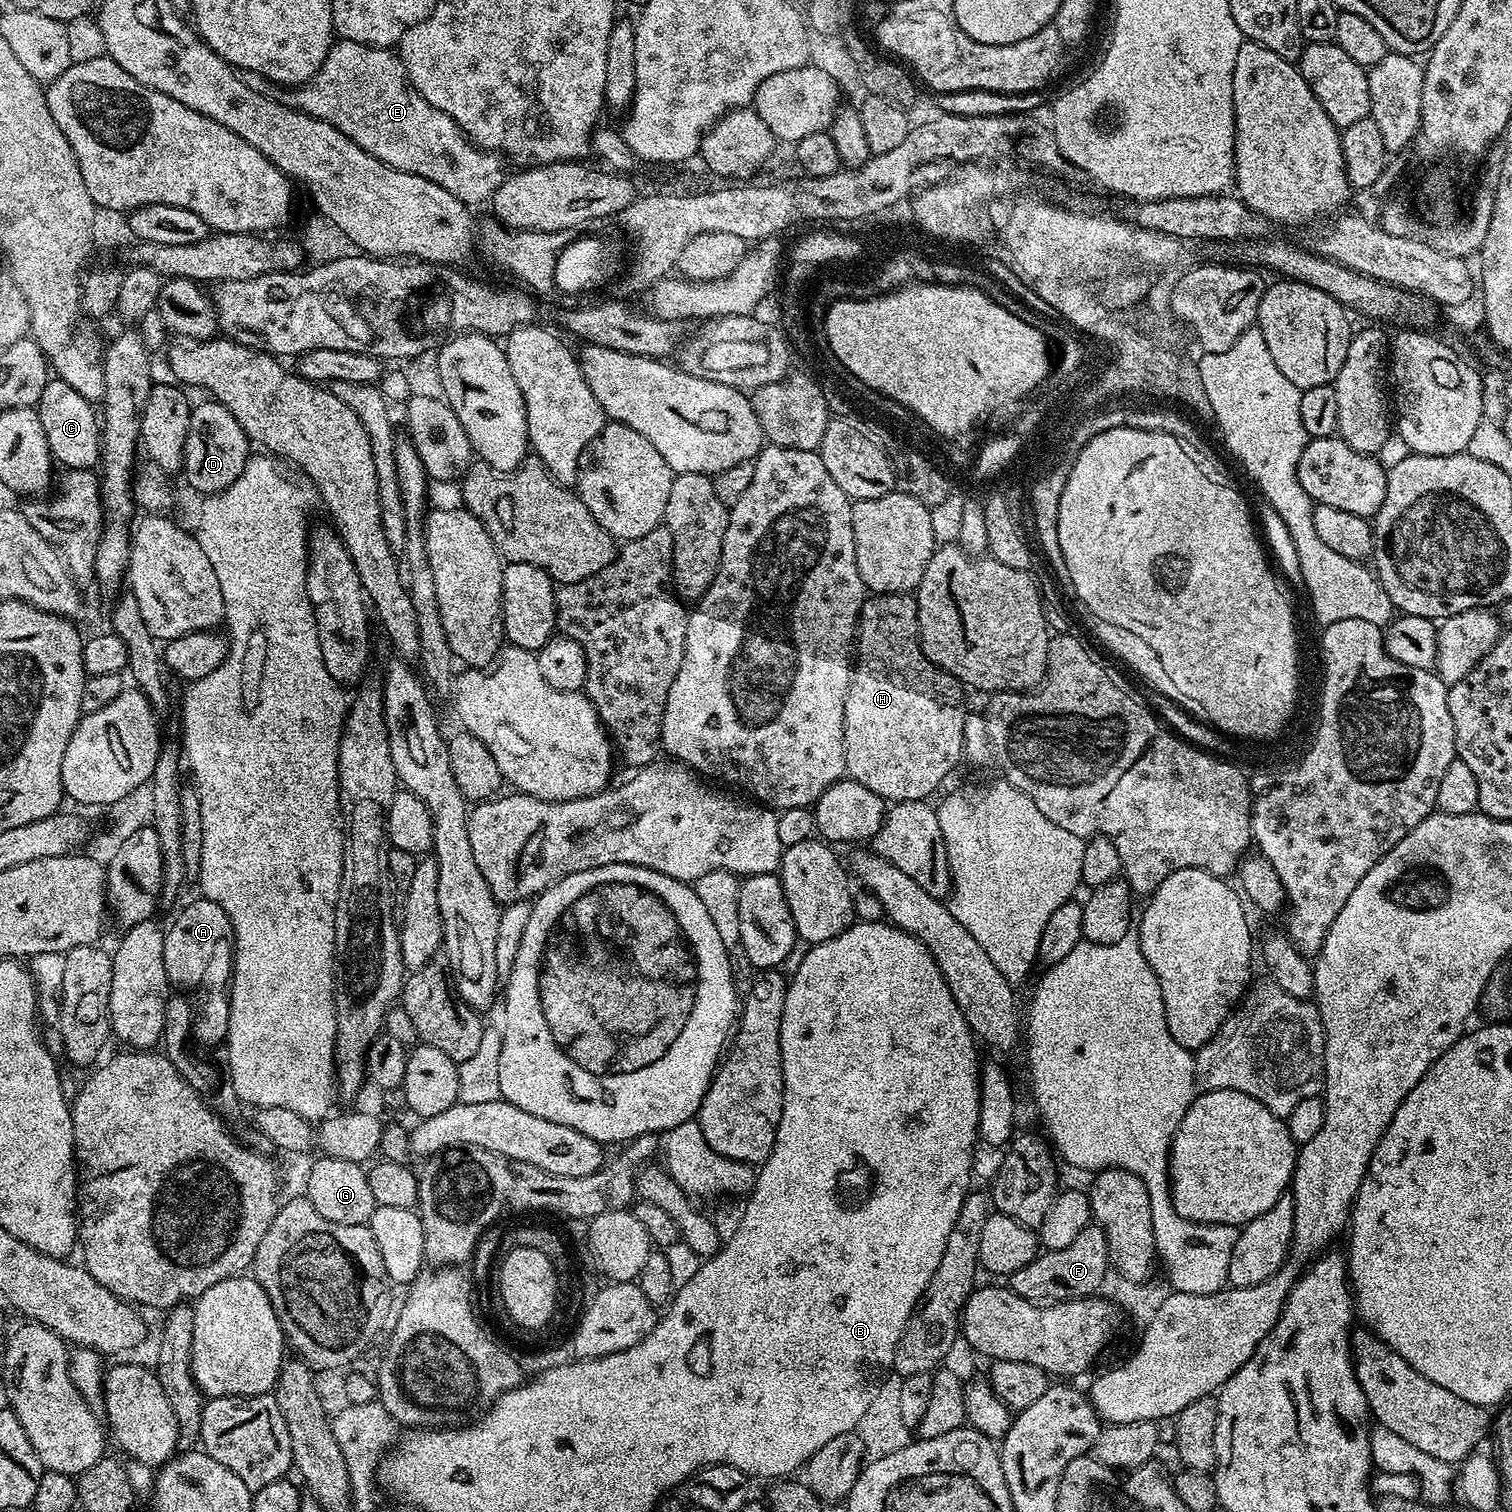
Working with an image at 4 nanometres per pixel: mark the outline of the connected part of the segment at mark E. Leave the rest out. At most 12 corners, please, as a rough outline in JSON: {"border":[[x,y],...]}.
{"border":[[337,39],[289,108],[487,205],[505,157],[430,106],[395,51]]}

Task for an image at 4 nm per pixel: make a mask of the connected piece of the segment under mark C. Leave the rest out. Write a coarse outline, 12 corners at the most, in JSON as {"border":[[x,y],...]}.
{"border":[[59,378],[38,405],[48,451],[64,468],[100,463],[93,401]]}

